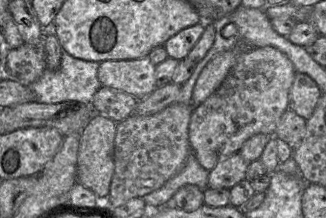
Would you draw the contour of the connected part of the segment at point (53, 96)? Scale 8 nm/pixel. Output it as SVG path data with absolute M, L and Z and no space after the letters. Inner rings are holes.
M63 50L59 69L46 68L41 77L29 85L35 101L91 104L94 94L102 86L98 79L99 65L100 62L78 59Z

